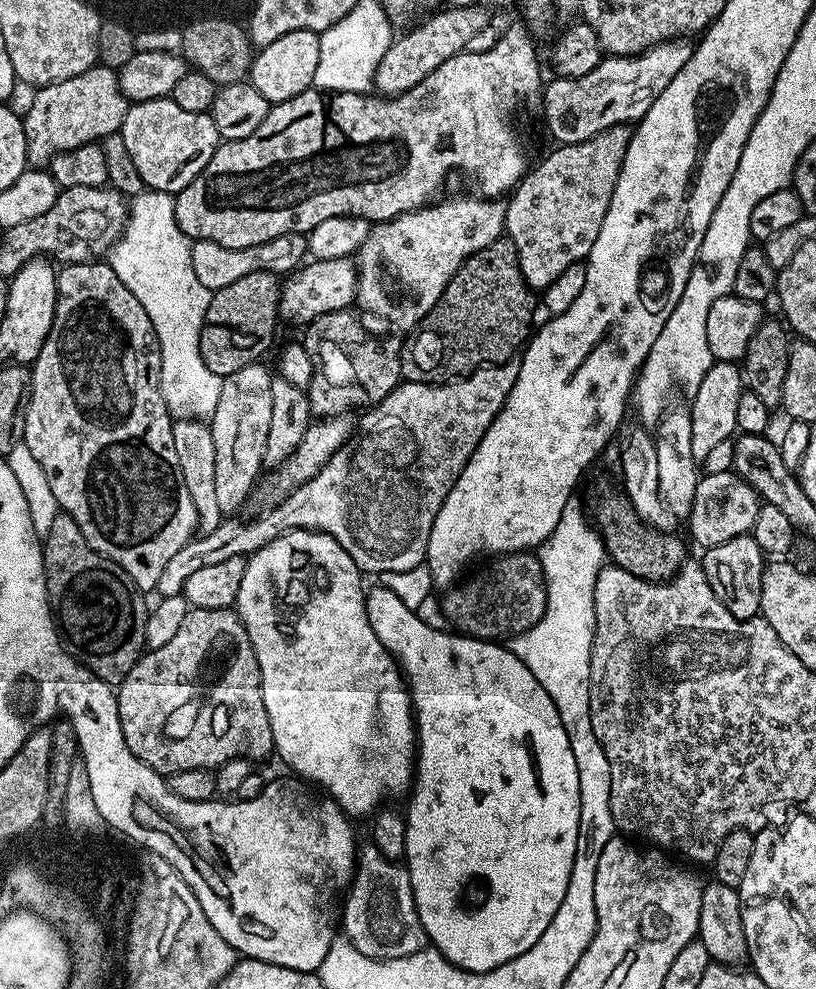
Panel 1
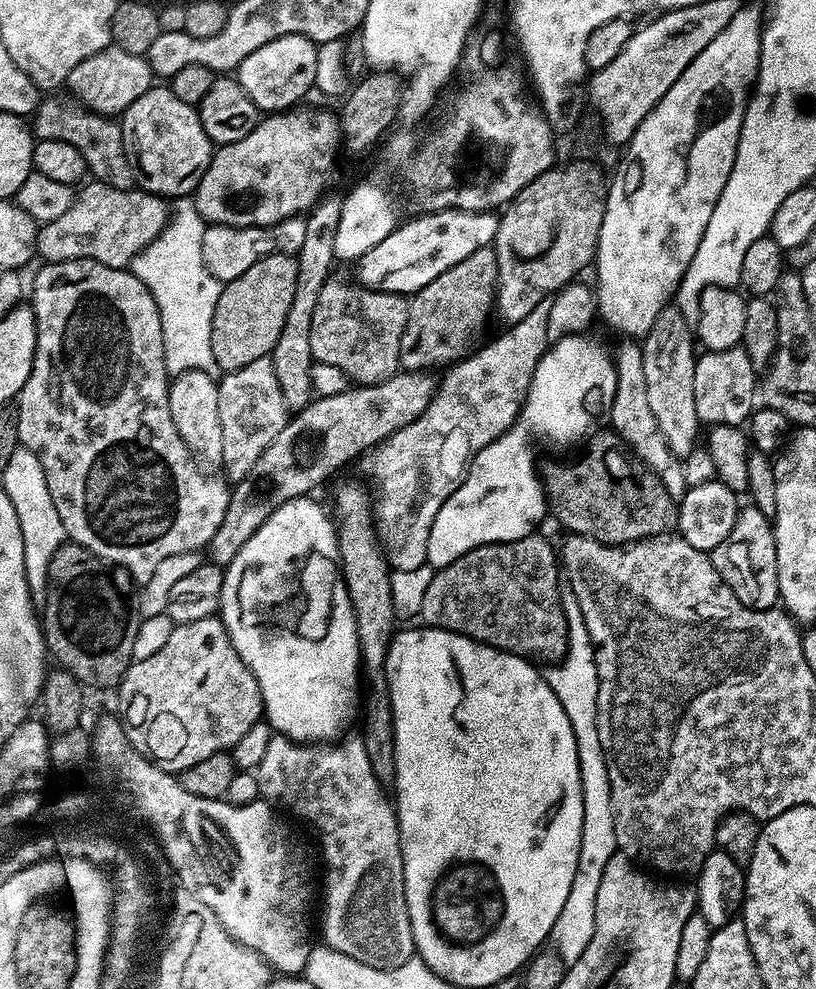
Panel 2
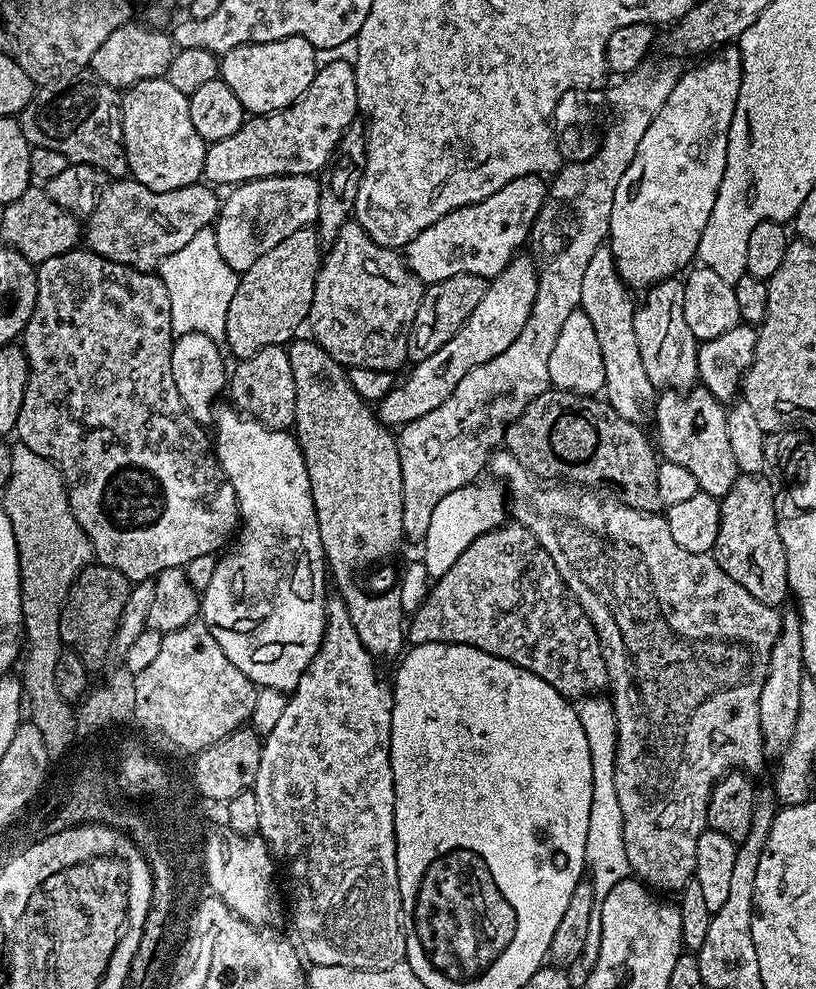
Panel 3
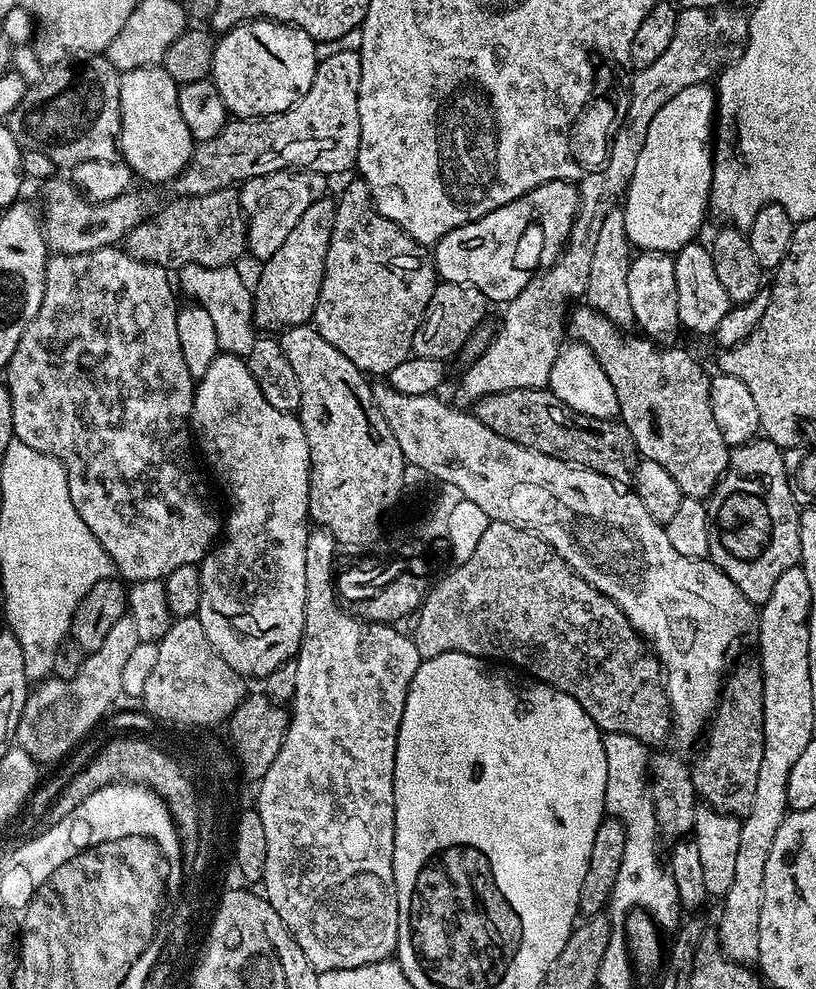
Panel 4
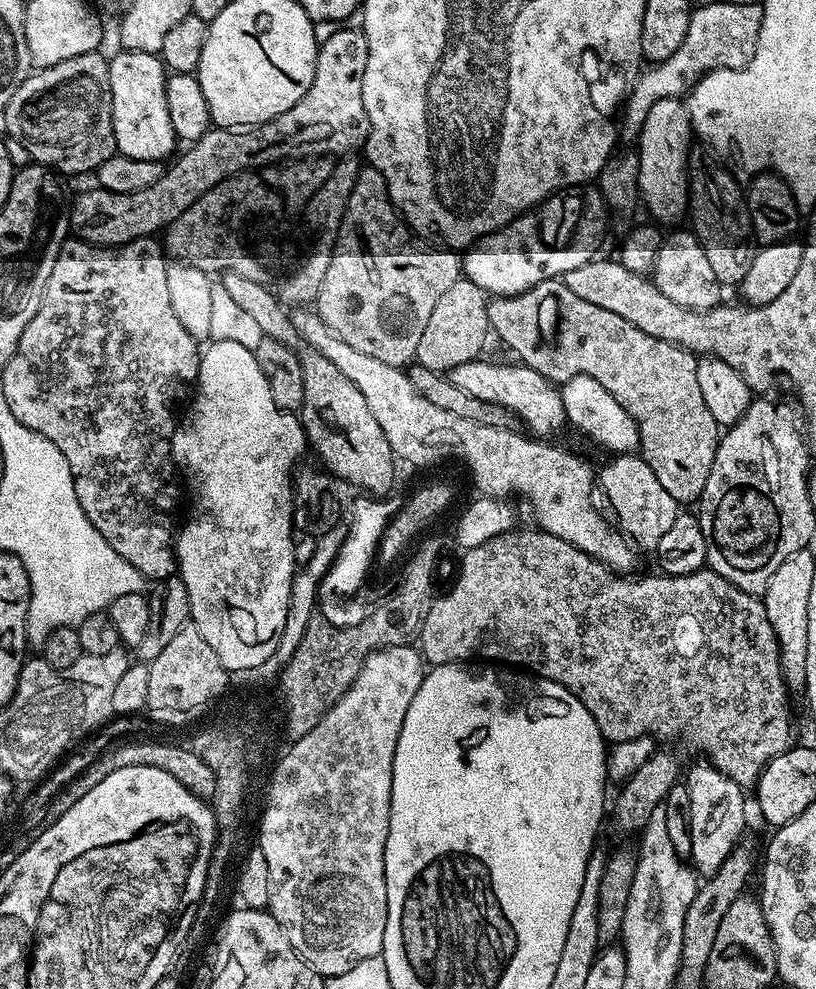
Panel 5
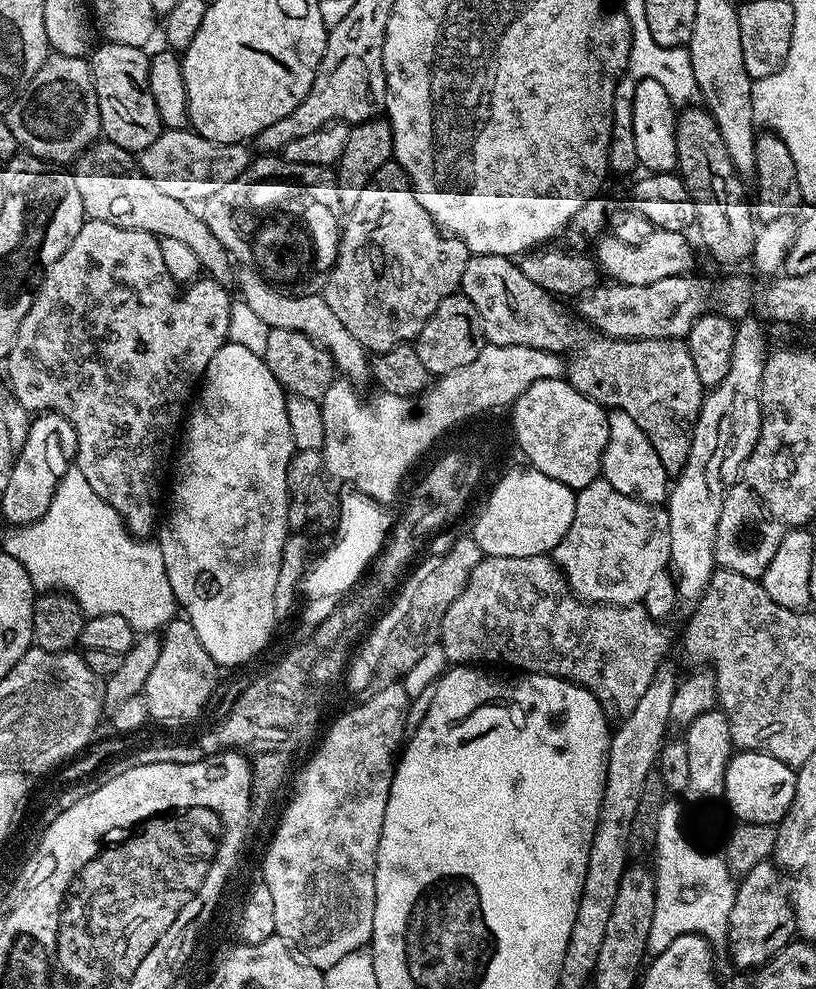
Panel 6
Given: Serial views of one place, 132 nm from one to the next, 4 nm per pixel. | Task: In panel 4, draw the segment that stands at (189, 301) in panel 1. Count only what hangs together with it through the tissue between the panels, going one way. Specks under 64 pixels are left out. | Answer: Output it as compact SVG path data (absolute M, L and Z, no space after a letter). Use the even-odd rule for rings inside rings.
M188 264L185 268L179 269L178 288L181 293L184 291L189 296L187 298L189 301L201 304L206 314L210 314L214 330L218 330L220 352L247 358L254 342L258 339L258 332L254 327L252 315L252 292L249 285L248 288L244 285L243 278L234 269L232 266L211 268L201 264Z

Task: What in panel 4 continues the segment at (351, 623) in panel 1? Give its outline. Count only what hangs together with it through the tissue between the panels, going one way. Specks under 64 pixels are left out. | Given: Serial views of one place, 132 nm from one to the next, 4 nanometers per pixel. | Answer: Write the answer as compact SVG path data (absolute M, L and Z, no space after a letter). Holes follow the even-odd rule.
M217 354L214 362L210 362L210 370L206 370L206 374L198 377L198 383L195 385L192 394L192 415L190 417L190 432L194 437L195 447L198 449L199 455L209 460L210 463L216 464L216 468L220 471L220 480L228 487L228 500L232 503L232 509L228 512L228 520L226 516L226 523L222 528L222 535L219 537L218 543L213 547L212 551L200 561L198 567L200 569L200 577L202 578L202 598L200 599L200 611L198 613L200 621L202 622L202 630L206 630L206 638L214 646L214 650L222 657L222 659L229 664L229 666L239 672L241 677L249 678L248 676L257 676L263 678L270 675L279 664L284 664L286 661L293 659L296 653L300 650L300 639L304 637L304 607L306 606L306 538L310 531L310 517L308 514L308 471L310 470L310 446L306 446L306 434L300 425L299 415L283 412L282 410L274 410L274 406L270 406L270 402L266 402L266 398L262 394L262 390L258 386L254 374L250 374L247 363L239 356L230 356L227 354Z

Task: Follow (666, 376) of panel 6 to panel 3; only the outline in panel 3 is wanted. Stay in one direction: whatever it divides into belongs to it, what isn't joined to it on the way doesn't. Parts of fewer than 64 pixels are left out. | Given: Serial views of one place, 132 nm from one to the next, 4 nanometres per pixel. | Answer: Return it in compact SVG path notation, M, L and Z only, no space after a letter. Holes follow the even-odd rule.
M693 386L683 394L676 390L664 390L655 397L654 413L656 412L656 436L654 432L654 444L658 449L659 455L663 457L664 460L669 460L670 462L678 462L678 466L686 466L686 470L690 470L690 474L694 474L694 478L698 482L700 491L715 496L717 498L723 498L729 490L734 486L734 482L741 475L740 467L738 462L734 458L734 450L730 448L730 437L726 434L726 418L728 413L726 411L725 405L721 401L714 398L714 394L710 394L710 390L706 390L703 386Z

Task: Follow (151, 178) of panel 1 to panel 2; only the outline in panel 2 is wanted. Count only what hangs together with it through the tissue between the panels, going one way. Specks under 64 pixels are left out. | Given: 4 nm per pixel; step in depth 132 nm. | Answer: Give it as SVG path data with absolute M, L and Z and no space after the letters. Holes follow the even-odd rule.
M153 86L138 102L134 102L122 114L124 129L124 145L132 169L136 171L137 185L145 192L165 198L184 198L195 193L202 174L212 161L214 145L211 138L202 128L199 111L193 105L182 102L182 98L174 98L171 87Z

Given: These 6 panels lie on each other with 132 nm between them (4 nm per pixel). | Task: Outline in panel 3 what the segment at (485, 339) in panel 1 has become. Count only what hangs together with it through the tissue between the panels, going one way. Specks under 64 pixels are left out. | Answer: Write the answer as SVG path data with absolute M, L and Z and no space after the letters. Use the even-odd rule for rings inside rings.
M454 274L454 278L427 285L424 296L420 299L418 314L412 323L412 333L408 335L408 360L425 360L430 358L430 354L442 350L442 346L450 342L454 334L458 334L462 322L470 318L474 306L482 302L482 294L486 294L487 289L488 280L474 274Z

